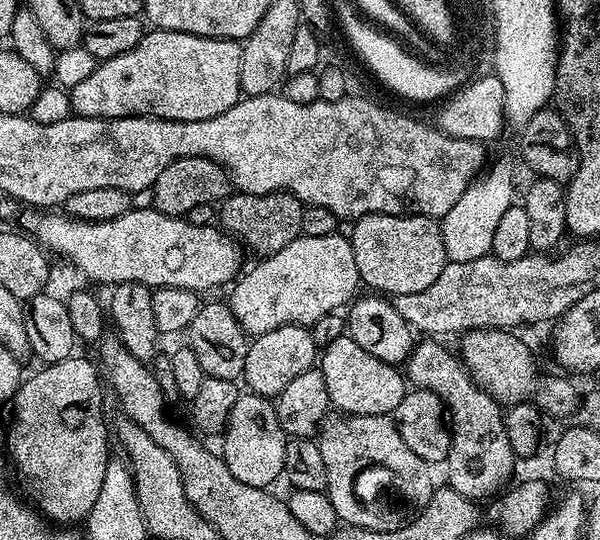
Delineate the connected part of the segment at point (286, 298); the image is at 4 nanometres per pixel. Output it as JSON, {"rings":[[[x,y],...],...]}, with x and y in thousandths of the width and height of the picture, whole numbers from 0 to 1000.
{"rings":[[[560,428],[535,439],[502,435],[477,450],[470,465],[428,481],[428,491],[385,530],[387,544],[377,550],[377,563],[400,607],[420,624],[435,624],[443,613],[457,613],[478,602],[517,606],[530,591],[537,591],[537,583],[572,574],[595,548],[593,533],[602,533],[603,522],[597,509],[597,487],[590,487],[587,448],[578,437],[565,435]]]}

